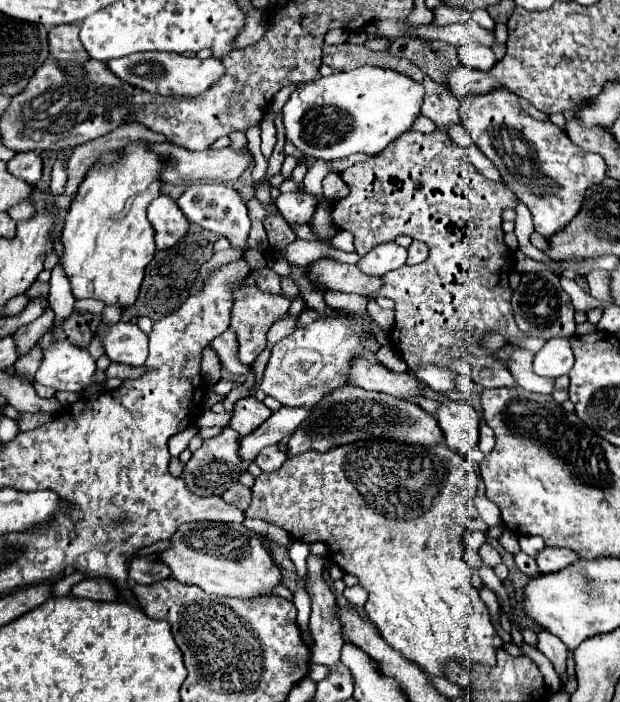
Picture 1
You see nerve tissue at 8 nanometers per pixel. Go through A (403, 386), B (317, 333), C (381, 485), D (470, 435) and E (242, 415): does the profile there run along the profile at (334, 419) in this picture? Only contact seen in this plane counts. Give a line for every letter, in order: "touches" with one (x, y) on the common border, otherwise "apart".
A: touches (383, 392)
B: touches (327, 395)
C: touches (340, 445)
D: touches (440, 429)
E: apart

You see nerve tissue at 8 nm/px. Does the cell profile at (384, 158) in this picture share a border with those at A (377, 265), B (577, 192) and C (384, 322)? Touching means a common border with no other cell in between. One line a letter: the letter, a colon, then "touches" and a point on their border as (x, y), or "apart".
A: touches (376, 245)
B: touches (510, 189)
C: touches (394, 321)

